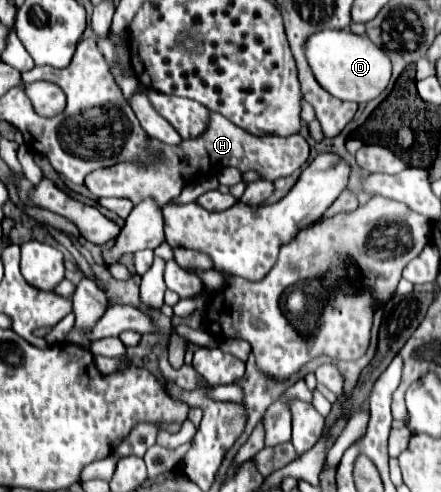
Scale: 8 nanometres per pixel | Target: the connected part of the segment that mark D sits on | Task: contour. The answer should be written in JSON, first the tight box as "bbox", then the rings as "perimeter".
{"bbox":[304,30,392,104],"perimeter":[[[320,30],[306,40],[304,50],[308,66],[318,84],[338,100],[366,104],[388,86],[392,74],[390,60],[366,36],[352,34],[350,30]]]}

